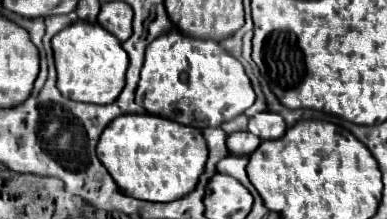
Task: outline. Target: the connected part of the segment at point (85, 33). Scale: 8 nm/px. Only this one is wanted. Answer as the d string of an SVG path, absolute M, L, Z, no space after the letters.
M79 20L51 40L57 68L57 88L59 92L77 102L91 104L111 104L125 86L125 70L129 64L127 52L121 48L121 42L99 24L89 24Z

